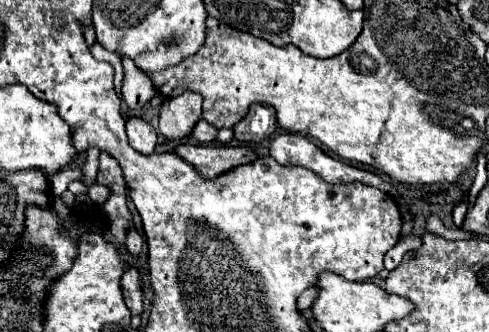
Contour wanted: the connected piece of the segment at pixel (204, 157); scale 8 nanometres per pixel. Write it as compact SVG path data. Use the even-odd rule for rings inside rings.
M180 144L176 154L188 160L204 178L220 176L236 166L250 164L258 156L248 146L214 146L214 144Z

